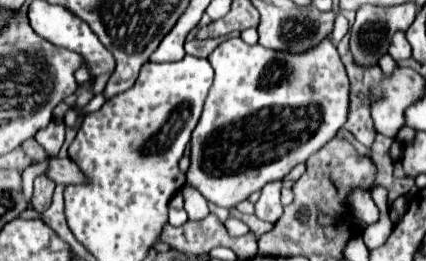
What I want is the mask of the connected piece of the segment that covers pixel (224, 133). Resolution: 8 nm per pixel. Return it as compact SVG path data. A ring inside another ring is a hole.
M232 37L232 39L226 39L224 43L220 43L216 47L216 51L208 57L212 69L214 69L214 83L210 87L210 93L208 93L208 99L206 99L206 105L204 105L204 111L202 111L202 117L192 133L192 141L190 141L190 167L186 171L186 185L198 189L206 201L218 205L218 207L224 207L224 209L234 209L240 201L246 201L254 191L260 191L266 183L270 181L278 181L278 179L284 179L298 163L304 163L310 155L314 155L318 149L322 149L336 133L338 129L346 123L346 117L348 117L348 77L346 77L346 69L338 57L338 51L336 47L330 43L330 39L322 41L318 47L310 49L308 53L302 53L302 55L290 55L290 53L282 53L282 51L272 51L272 49L266 49L262 45L246 45L240 37Z

